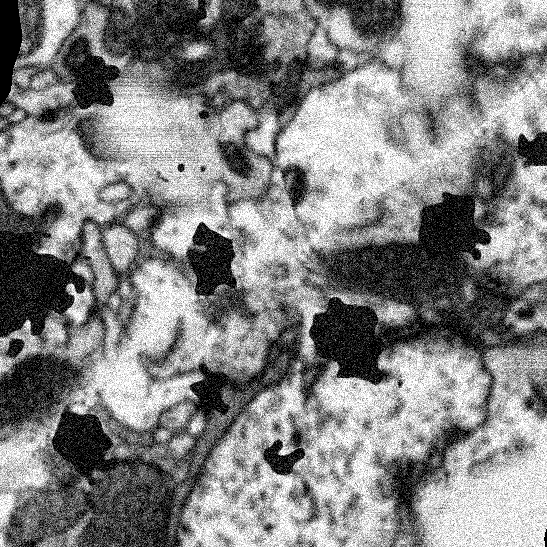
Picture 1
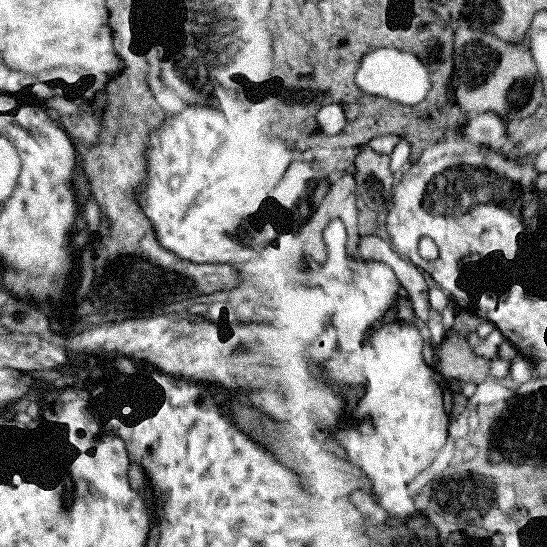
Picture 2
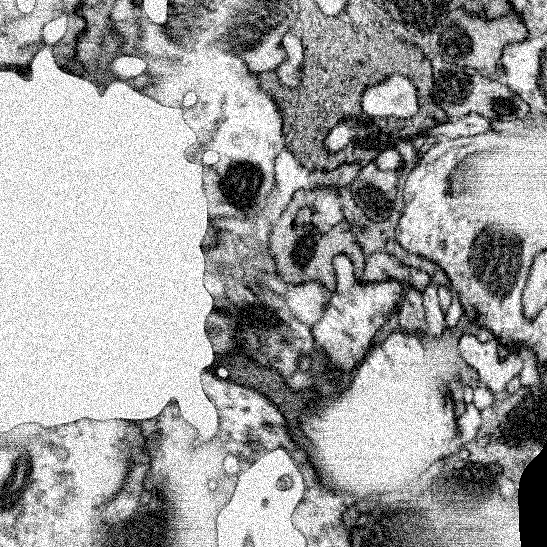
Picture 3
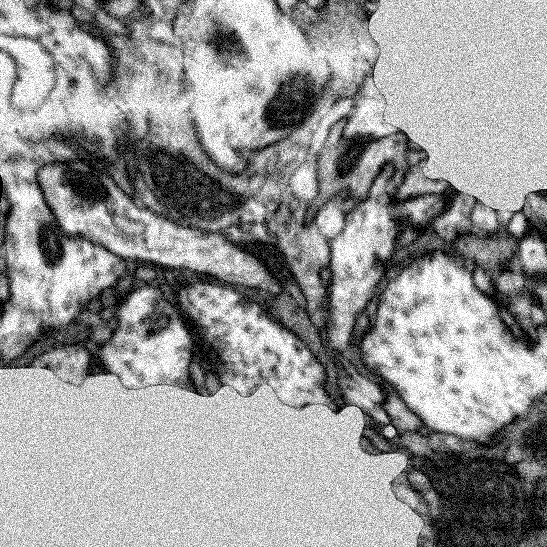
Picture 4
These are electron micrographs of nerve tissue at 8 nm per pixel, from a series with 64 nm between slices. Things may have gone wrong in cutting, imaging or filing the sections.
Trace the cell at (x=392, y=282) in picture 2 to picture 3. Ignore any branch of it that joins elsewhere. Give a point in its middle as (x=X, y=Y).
(x=345, y=337)

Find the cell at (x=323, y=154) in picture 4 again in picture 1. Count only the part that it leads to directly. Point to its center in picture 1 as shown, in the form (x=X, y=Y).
(x=216, y=137)

